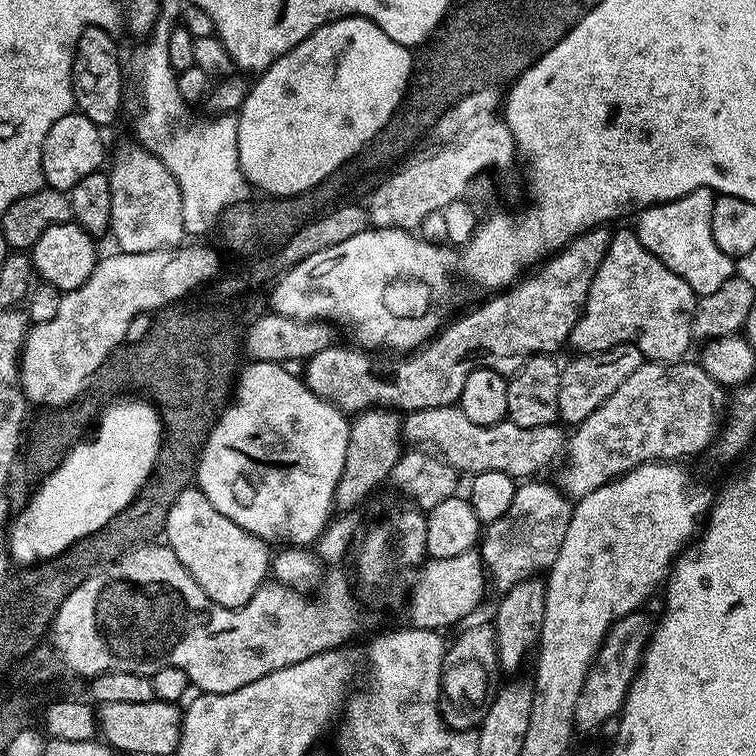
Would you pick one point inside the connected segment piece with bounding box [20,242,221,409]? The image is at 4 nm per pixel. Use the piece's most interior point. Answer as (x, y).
(60, 358)

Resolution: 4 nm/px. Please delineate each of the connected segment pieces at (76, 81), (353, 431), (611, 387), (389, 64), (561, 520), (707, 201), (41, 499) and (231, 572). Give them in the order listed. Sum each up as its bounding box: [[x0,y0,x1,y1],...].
[[72,28,124,128],[332,408,402,513],[558,343,646,426],[238,16,414,198],[478,482,573,594],[634,188,734,297],[8,399,162,566],[162,486,273,608]]

